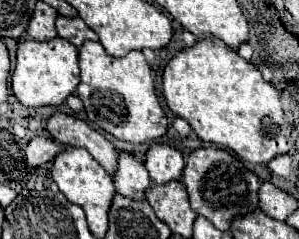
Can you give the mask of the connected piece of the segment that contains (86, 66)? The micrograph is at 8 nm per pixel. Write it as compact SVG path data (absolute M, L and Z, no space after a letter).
M85 42L79 50L79 66L81 84L77 96L85 104L89 122L107 134L133 144L153 142L167 134L169 122L155 92L153 72L141 52L133 50L123 58L111 58L99 42Z

